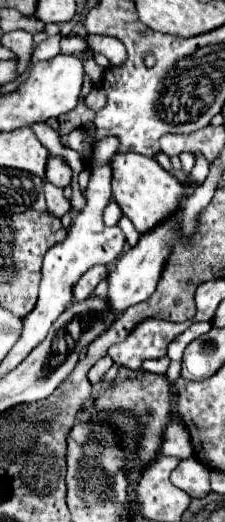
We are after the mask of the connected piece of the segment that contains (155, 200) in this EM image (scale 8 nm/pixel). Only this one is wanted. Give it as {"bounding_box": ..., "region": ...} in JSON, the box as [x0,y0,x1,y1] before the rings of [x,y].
{"bounding_box":[111,152,185,234],"region":[[[117,152],[111,158],[111,168],[113,168],[113,198],[123,210],[123,214],[133,222],[139,234],[157,226],[163,220],[163,216],[171,216],[171,212],[179,208],[179,202],[185,196],[183,184],[171,172],[161,168],[155,158],[135,152],[125,154]]]}

